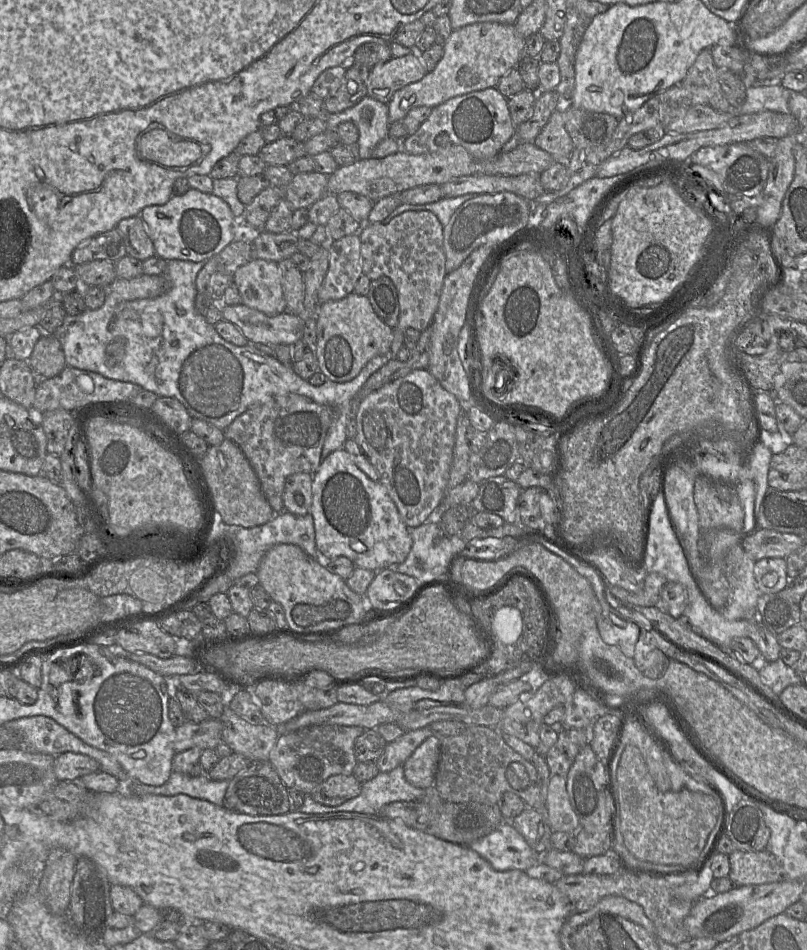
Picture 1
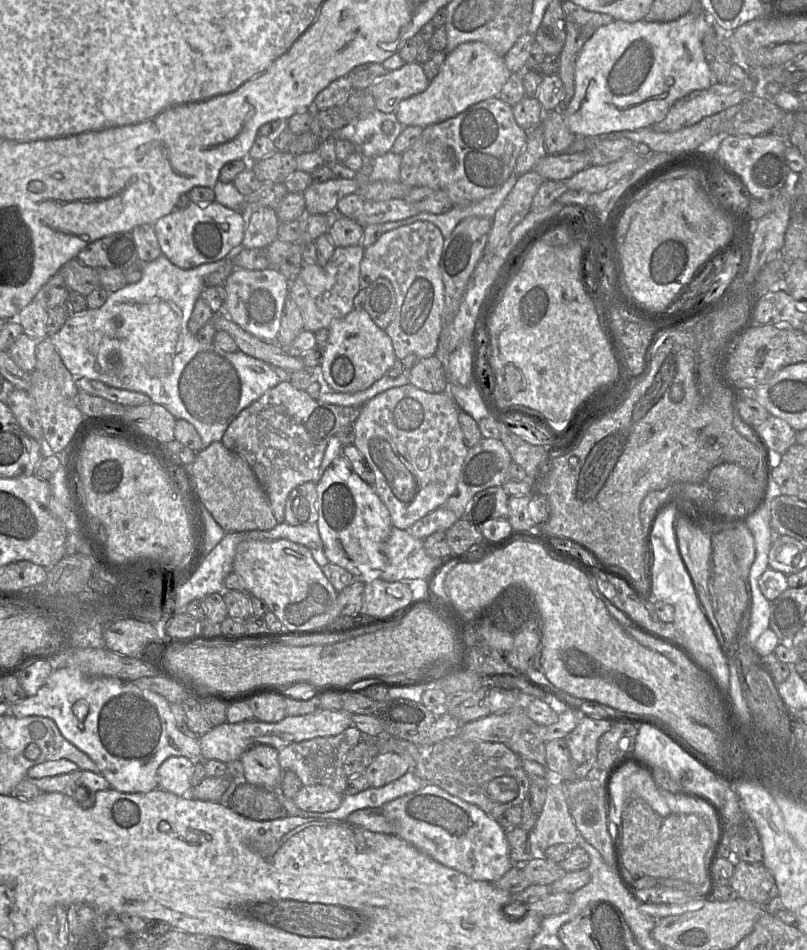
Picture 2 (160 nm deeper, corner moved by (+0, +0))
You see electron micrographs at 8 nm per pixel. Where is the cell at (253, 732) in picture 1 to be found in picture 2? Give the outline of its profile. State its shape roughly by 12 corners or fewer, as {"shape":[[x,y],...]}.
{"shape":[[255,744],[241,756],[247,783],[280,787],[279,751]]}

